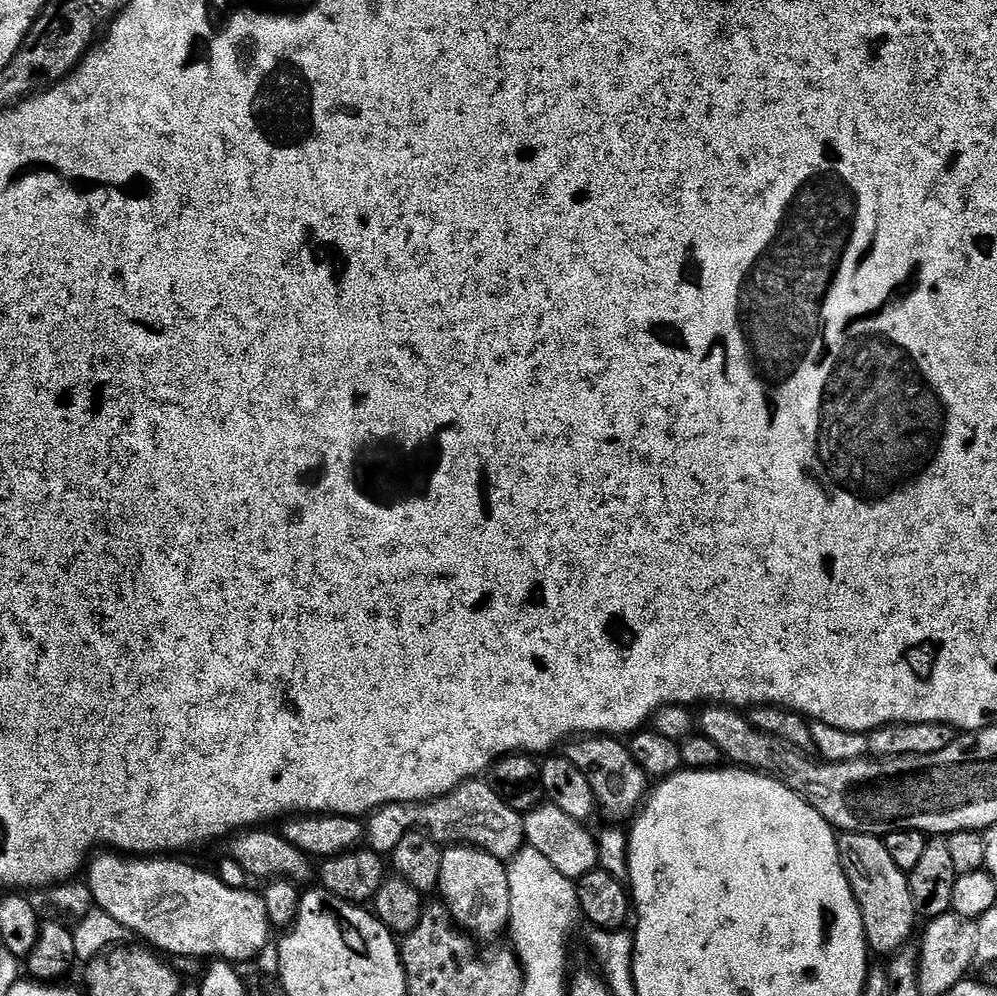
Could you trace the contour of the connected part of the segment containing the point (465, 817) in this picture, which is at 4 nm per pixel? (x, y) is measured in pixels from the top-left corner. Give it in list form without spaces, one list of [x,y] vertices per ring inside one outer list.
[[[483,779],[469,780],[460,784],[450,794],[439,796],[437,800],[429,800],[419,806],[392,804],[379,809],[367,817],[368,844],[367,847],[381,858],[391,857],[392,851],[407,832],[420,829],[441,845],[448,846],[459,842],[464,846],[489,852],[502,862],[511,861],[512,857],[525,847],[524,816],[515,816],[500,805],[491,784]]]

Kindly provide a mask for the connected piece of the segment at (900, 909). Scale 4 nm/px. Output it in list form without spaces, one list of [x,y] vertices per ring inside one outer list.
[[[846,832],[839,837],[840,863],[844,866],[844,873],[856,904],[860,907],[860,917],[864,923],[864,938],[873,953],[888,952],[895,954],[909,943],[912,936],[912,927],[918,921],[918,913],[912,905],[912,891],[908,885],[909,873],[898,870],[894,860],[890,858],[890,850],[886,850],[883,839],[879,836],[860,836],[856,832]]]

